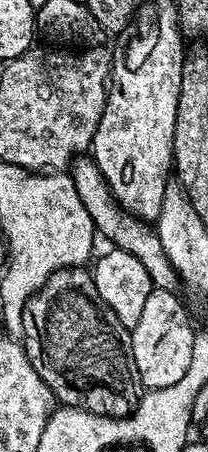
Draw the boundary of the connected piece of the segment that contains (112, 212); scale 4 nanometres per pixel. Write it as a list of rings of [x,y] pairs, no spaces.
[[[77,158],[70,165],[70,175],[74,182],[74,190],[78,190],[78,198],[82,198],[82,206],[86,206],[86,214],[90,214],[97,233],[109,240],[112,248],[121,248],[124,252],[134,254],[142,266],[146,266],[146,274],[150,274],[153,285],[158,288],[175,289],[178,277],[170,258],[166,258],[166,250],[158,238],[155,227],[139,216],[131,216],[114,198],[102,170],[98,170],[96,161],[91,158]]]

